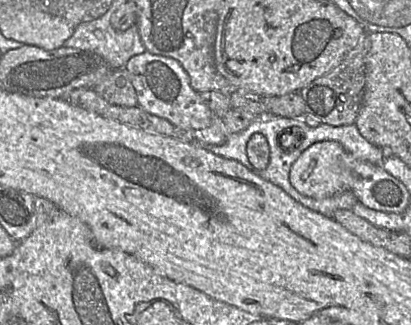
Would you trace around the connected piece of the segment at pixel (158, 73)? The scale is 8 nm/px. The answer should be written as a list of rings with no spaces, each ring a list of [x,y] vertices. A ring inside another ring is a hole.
[[[144,52],[128,60],[125,69],[130,74],[138,107],[149,114],[163,118],[183,131],[191,141],[200,145],[222,145],[230,133],[222,119],[200,98],[190,85],[190,79],[181,64],[168,57]]]

